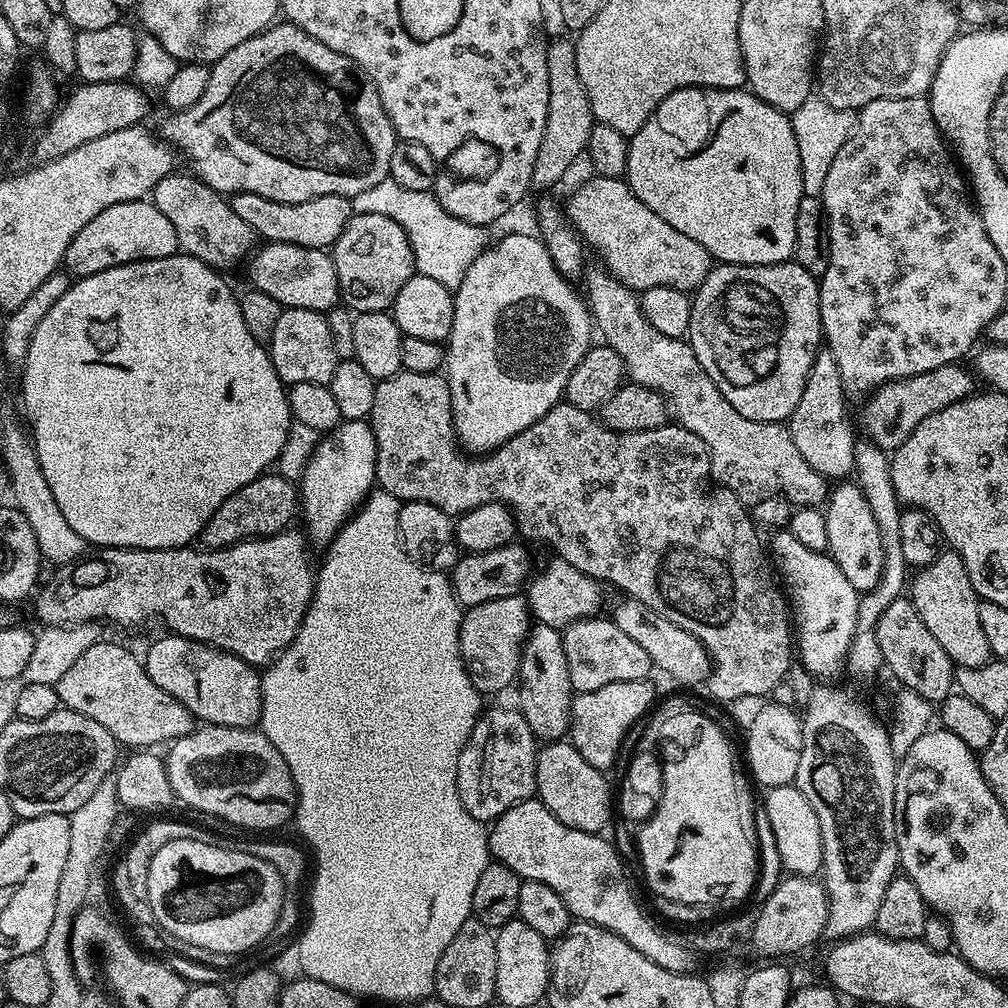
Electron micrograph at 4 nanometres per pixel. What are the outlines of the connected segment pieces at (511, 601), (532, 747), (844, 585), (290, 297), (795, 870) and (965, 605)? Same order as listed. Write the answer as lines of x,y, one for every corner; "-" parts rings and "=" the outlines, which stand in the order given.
520,594
487,600
461,615
460,653
470,674
470,682
481,694
500,692
511,684
513,687
520,675
520,649
528,639
533,620
527,599
=
515,707
492,708
481,711
476,719
474,730
458,758
458,798
462,798
462,806
466,806
470,818
485,822
495,822
500,819
506,810
524,800
531,800
536,796
536,754
538,741
536,735
530,730
526,718
=
776,530
771,535
770,552
779,579
790,597
790,612
794,617
794,644
798,649
799,663
814,678
820,678
827,664
845,663
856,629
860,596
854,586
846,582
846,574
838,570
831,556
802,546
802,542
798,542
798,538
794,538
790,531
=
264,242
251,253
246,267
252,279
251,287
270,294
281,309
297,308
326,314
341,303
338,270
334,270
334,262
325,249
=
795,783
769,788
763,795
762,806
770,817
774,842
778,842
781,869
793,876
815,877
824,866
824,847
822,826
818,826
818,814
814,814
814,806
810,806
806,794
802,794
=
941,550
934,562
919,569
910,580
910,599
918,610
918,618
926,622
926,630
930,630
942,650
950,654
956,668
988,663
992,651
990,646
986,646
986,638
982,635
982,625
978,619
981,599
976,595
970,574
966,574
966,566
957,552

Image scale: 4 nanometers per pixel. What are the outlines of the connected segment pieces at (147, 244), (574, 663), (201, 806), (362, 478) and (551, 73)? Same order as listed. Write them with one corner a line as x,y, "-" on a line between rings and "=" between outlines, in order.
151,199
118,202
118,206
110,206
98,214
98,218
90,218
82,230
70,242
64,255
64,264
73,277
98,274
102,270
110,270
114,266
129,264
135,260
153,260
177,255
178,245
174,226
166,219
166,214
152,205
=
589,618
579,620
563,629
566,666
570,666
570,682
573,693
598,690
610,686
610,682
634,682
649,679
653,671
652,659
633,642
611,619
=
217,724
193,727
191,732
171,741
164,760
166,774
170,778
173,797
181,800
196,812
217,816
236,828
280,828
293,819
296,810
296,787
286,766
286,758
278,754
274,742
266,738
259,727
231,728
=
346,420
341,423
336,431
327,433
321,440
324,441
317,446
316,453
309,458
308,465
304,468
304,473
301,474
300,480
298,479
298,508
302,513
302,520
304,516
305,526
303,525
303,527
306,529
306,535
309,541
311,541
313,545
321,544
321,546
327,546
331,544
332,540
339,534
343,524
345,524
360,508
361,504
364,503
368,493
373,491
374,485
376,484
376,439
372,433
372,425
368,420
=
553,39
546,54
546,75
550,78
550,102
546,110
546,130
542,134
542,146
538,146
536,169
532,175
532,188
552,190
556,183
572,168
579,156
585,155
590,142
590,130
594,123
590,110
590,98
578,78
576,45
571,39

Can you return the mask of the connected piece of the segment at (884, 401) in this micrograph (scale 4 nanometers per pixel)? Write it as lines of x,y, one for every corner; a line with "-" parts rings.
959,363
938,366
938,370
926,370
926,374
914,374
910,378
892,380
889,384
881,384
875,392
867,397
868,432
867,439
885,450
895,450
914,434
914,426
930,414
938,410
946,410
946,406
954,406
954,402
964,400
973,395
972,380
974,376

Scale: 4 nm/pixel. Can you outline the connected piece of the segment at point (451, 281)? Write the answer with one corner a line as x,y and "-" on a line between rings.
391,178
378,182
378,186
370,186
370,190
362,190
362,194
351,197
351,201
355,214
382,214
398,222
398,226
402,226
402,230
406,230
408,235
416,263
415,271
426,278
435,278
436,281
442,282
442,286
453,290
462,282
462,278
466,278
470,262
474,262
474,258
478,258
489,243
488,236
484,233
487,231
481,225
462,222
462,218
454,218
454,214
450,214
436,201
432,192
406,190
406,186
398,186
398,182

